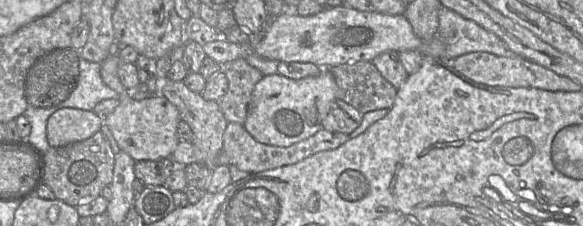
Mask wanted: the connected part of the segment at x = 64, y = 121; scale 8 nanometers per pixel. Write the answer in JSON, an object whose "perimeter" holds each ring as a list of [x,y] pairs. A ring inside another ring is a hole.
{"perimeter":[[[62,108],[54,112],[46,125],[47,141],[51,147],[63,147],[83,141],[100,131],[103,119],[93,111]]]}

